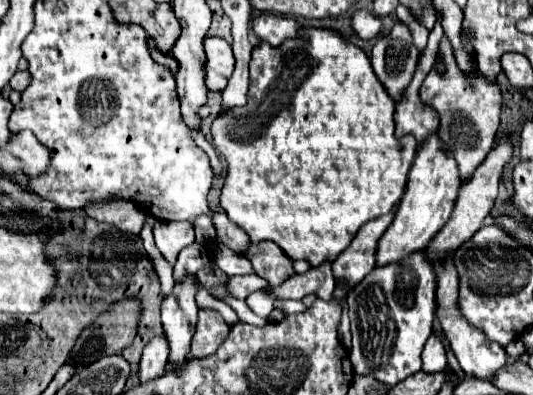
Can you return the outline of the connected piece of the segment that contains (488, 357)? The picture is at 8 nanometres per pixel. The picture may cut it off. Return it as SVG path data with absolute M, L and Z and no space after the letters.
M452 255L446 257L440 265L440 273L438 273L438 319L442 323L442 333L448 339L448 345L454 353L454 357L460 363L460 369L470 375L470 377L478 377L478 379L488 379L490 373L496 373L502 365L508 363L508 355L504 351L502 345L490 341L480 329L476 329L474 325L468 323L468 319L460 313L458 309L458 271L454 265Z

